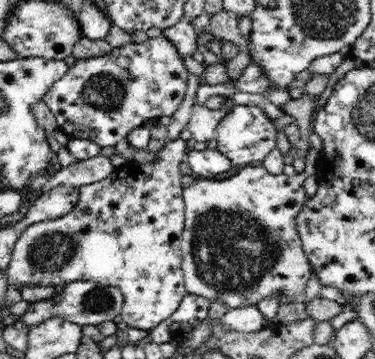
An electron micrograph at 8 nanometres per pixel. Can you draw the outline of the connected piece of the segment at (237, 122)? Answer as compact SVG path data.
M236 105L217 126L216 149L227 156L235 170L248 164L261 164L267 154L276 148L277 133L273 122L261 110L259 105Z

